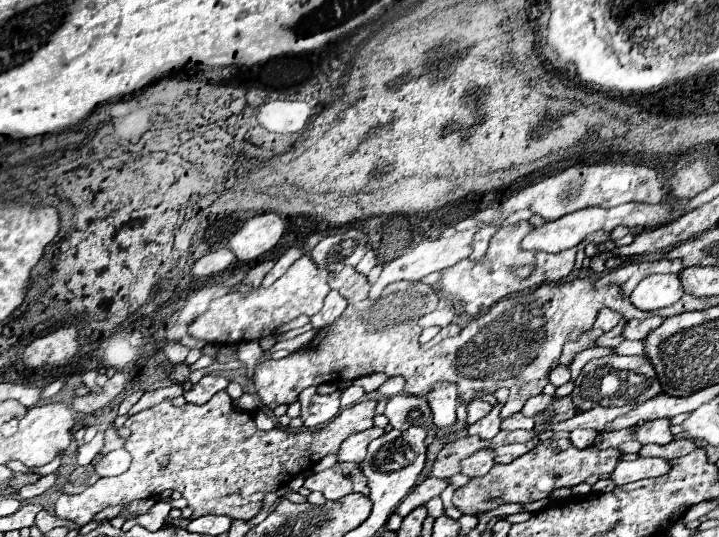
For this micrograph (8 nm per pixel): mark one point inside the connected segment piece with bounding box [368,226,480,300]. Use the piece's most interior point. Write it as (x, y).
(428, 257)

